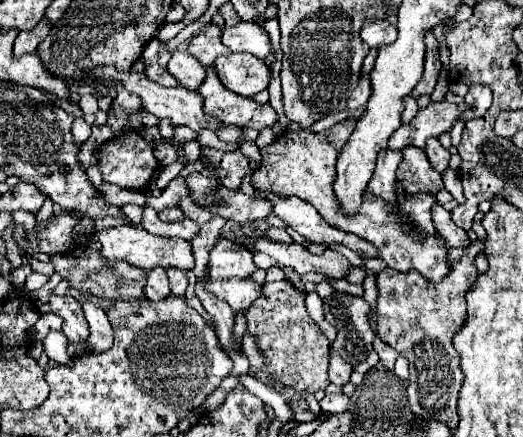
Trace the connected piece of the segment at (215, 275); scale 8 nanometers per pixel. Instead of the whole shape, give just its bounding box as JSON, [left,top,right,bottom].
[210,238,256,280]

